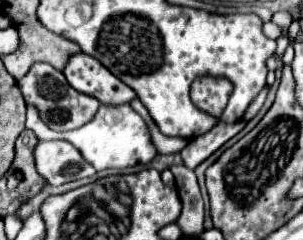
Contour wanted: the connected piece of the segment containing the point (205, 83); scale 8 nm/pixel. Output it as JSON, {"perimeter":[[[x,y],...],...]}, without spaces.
{"perimeter":[[[204,77],[204,79],[196,79],[192,83],[190,99],[200,111],[206,111],[212,117],[220,117],[228,103],[230,91],[232,91],[232,87],[226,79]]]}

